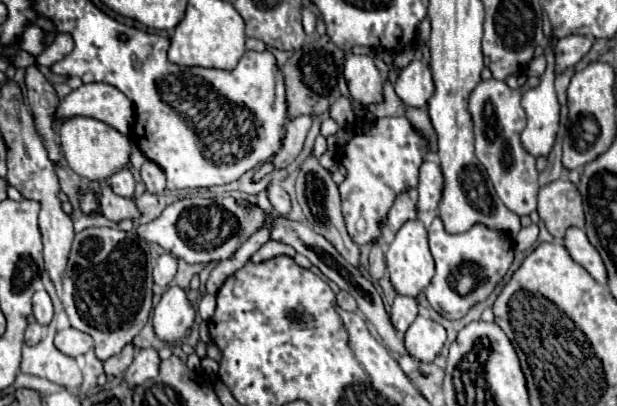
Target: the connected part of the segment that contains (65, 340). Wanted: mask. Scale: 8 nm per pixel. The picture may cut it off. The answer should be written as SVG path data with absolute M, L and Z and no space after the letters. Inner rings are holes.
M68 327L68 329L56 333L54 345L58 351L62 351L68 357L80 357L88 349L92 349L92 337L88 337L86 333L80 333L78 329Z

